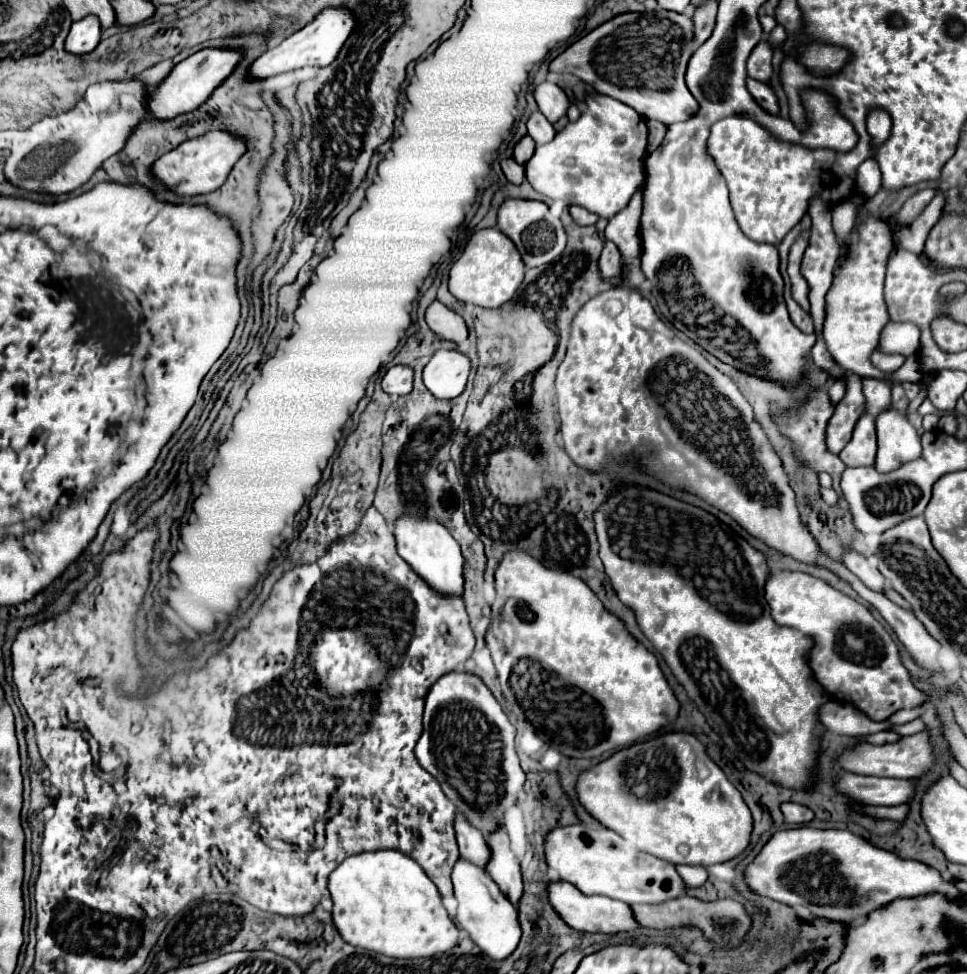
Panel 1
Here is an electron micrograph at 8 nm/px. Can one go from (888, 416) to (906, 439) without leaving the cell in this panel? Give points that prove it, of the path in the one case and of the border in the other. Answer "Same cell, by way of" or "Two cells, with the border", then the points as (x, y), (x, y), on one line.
Same cell, by way of (907, 431)

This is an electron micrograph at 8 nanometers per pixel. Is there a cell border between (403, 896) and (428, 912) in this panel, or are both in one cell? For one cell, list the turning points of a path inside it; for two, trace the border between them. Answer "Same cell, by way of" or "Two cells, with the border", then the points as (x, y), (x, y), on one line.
Same cell, by way of (417, 904)

